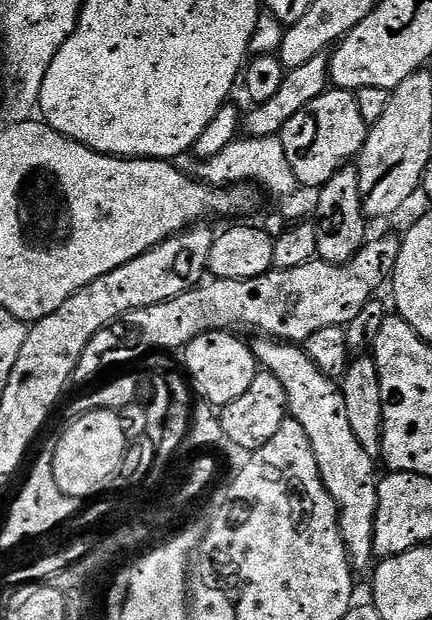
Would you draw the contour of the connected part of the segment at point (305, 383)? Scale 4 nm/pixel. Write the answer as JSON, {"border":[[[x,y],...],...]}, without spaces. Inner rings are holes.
{"border":[[[256,339],[251,342],[251,347],[259,368],[274,374],[282,387],[286,387],[289,414],[295,421],[302,423],[302,428],[306,430],[310,447],[314,447],[314,455],[318,459],[322,483],[330,499],[334,499],[341,522],[370,523],[378,515],[377,462],[366,455],[366,451],[362,451],[362,443],[358,443],[350,428],[346,399],[342,399],[339,384],[333,378],[322,375],[322,371],[314,367],[299,344]]]}

